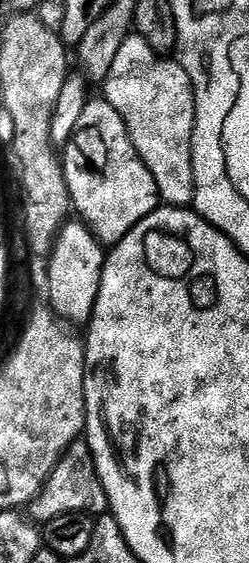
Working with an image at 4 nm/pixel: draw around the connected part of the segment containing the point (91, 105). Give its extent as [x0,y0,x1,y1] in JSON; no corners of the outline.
[66,100,162,243]

